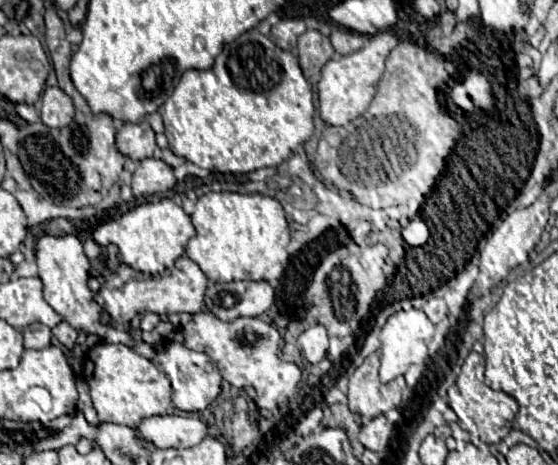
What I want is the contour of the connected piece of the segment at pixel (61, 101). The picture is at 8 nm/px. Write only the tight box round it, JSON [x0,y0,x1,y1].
[41,87,75,127]

